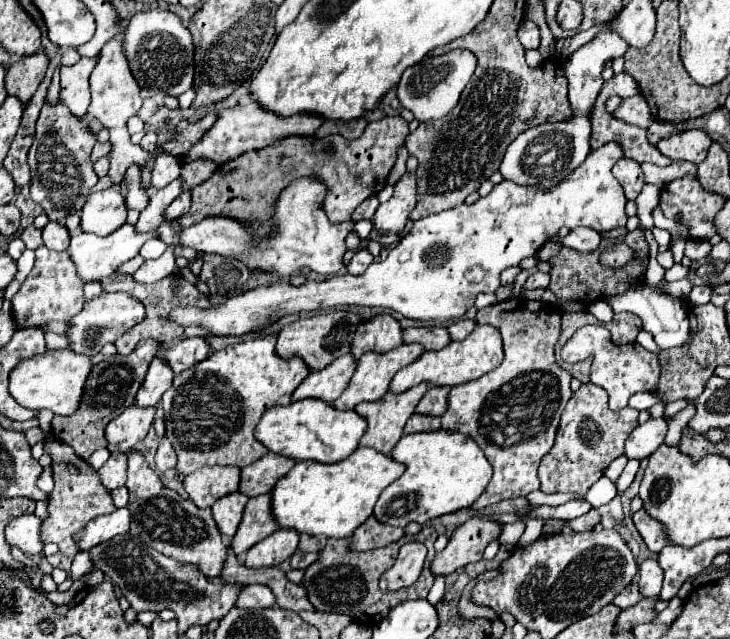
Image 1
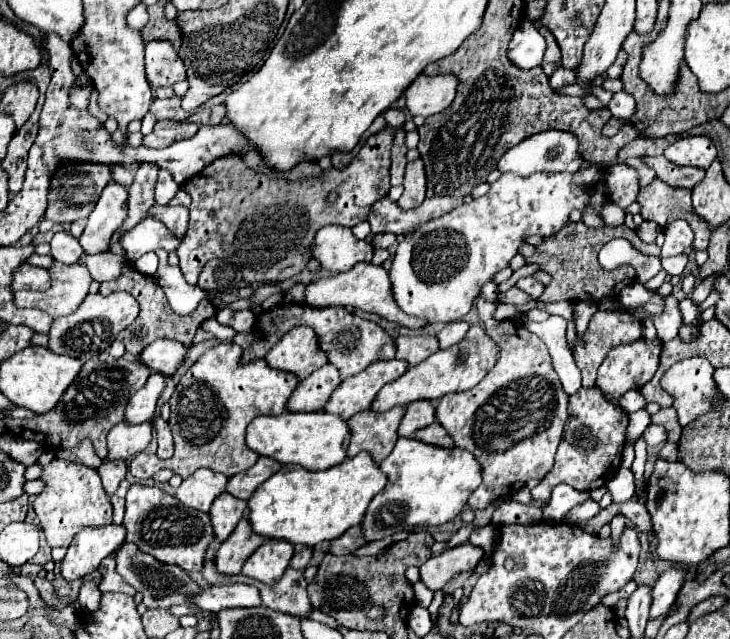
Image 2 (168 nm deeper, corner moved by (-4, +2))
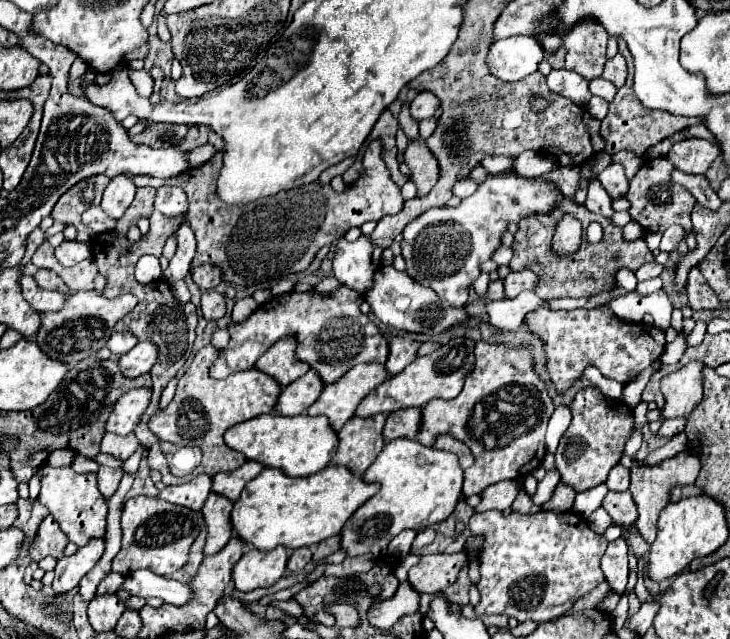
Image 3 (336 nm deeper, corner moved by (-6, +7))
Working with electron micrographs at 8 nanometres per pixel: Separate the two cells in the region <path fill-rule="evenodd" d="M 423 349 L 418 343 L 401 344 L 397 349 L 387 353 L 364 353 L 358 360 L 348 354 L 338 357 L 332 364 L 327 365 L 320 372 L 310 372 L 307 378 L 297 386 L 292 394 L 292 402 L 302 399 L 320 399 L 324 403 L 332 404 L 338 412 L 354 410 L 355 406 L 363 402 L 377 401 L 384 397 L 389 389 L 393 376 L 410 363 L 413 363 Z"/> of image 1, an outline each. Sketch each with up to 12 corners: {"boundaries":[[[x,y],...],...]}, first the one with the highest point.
{"boundaries":[[[401,344],[387,353],[364,353],[338,412],[384,397],[393,376],[423,349]],[[348,354],[320,372],[310,372],[292,402],[320,399],[332,404],[356,369]]]}

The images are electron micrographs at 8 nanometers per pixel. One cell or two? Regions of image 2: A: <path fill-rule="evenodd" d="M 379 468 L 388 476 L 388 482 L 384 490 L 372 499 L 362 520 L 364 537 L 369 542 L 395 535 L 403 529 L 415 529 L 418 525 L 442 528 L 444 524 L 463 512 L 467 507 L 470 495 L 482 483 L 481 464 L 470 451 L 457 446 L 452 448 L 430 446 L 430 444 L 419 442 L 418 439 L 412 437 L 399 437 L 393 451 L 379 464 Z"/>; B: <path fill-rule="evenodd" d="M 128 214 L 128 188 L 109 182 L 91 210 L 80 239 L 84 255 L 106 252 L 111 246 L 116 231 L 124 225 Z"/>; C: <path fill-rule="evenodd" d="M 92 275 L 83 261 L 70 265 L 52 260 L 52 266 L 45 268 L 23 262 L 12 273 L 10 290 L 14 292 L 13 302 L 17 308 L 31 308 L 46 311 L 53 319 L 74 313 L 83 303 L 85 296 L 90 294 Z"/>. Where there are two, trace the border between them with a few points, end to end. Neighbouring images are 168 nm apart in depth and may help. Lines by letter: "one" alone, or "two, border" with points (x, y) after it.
A: one
B: one
C: two, border (48, 270), (48, 287), (42, 290), (21, 289), (14, 292)

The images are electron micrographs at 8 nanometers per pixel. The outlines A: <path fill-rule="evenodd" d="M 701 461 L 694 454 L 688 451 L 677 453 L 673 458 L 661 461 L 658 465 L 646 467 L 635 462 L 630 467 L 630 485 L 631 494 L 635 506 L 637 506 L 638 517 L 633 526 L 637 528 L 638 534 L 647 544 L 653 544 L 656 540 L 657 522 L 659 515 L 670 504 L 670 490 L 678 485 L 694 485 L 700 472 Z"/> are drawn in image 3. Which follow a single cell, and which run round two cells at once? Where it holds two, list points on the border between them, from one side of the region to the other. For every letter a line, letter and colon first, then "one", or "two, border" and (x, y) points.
A: one

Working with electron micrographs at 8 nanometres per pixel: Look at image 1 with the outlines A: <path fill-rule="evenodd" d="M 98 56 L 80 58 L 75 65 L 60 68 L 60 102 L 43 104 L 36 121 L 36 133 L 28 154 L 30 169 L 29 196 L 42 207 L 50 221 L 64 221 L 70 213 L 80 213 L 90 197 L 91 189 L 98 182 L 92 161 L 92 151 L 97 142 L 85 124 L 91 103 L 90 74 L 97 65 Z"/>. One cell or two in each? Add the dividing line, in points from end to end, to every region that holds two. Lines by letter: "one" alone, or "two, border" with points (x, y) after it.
A: two, border (60, 102), (77, 116), (84, 119)

